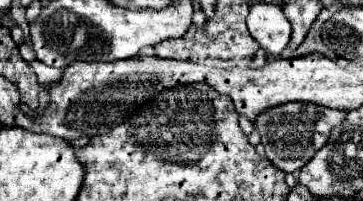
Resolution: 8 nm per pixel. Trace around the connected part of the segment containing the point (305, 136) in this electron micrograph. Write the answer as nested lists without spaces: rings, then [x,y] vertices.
[[[285,103],[265,111],[257,119],[257,129],[261,133],[261,143],[265,147],[267,159],[285,173],[293,173],[301,169],[311,157],[327,143],[331,129],[339,127],[345,121],[345,111],[315,107],[313,103]]]

